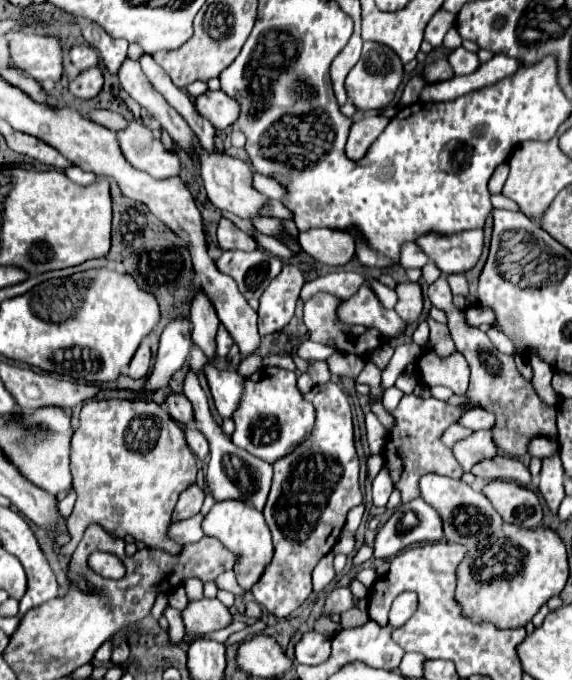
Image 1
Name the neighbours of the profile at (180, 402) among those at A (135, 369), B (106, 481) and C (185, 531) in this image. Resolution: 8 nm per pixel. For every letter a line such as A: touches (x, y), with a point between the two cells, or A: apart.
A: apart
B: touches (170, 416)
C: apart

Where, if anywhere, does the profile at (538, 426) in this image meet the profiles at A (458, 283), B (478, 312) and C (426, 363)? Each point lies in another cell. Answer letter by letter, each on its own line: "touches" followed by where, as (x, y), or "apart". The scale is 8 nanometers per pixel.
A: touches (449, 285)
B: touches (468, 321)
C: touches (467, 366)

